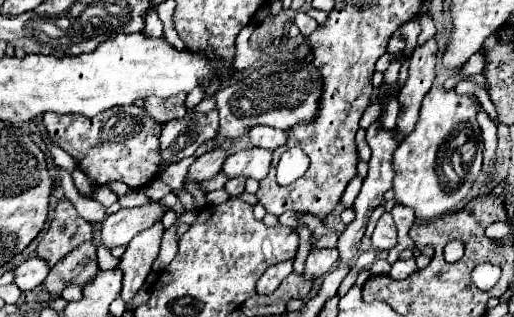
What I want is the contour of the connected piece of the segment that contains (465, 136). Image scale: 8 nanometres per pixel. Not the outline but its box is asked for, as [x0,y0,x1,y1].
[393,86,483,220]

